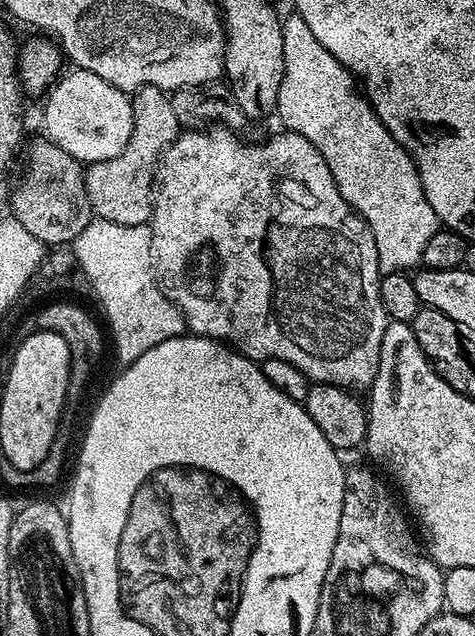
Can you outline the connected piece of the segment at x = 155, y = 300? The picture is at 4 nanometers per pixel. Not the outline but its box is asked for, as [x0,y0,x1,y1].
[72,219,187,366]

